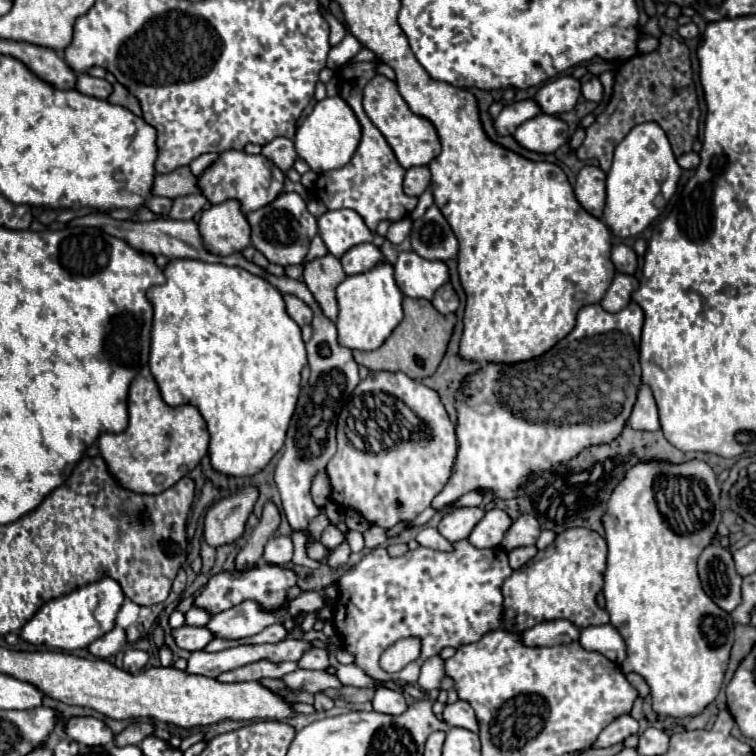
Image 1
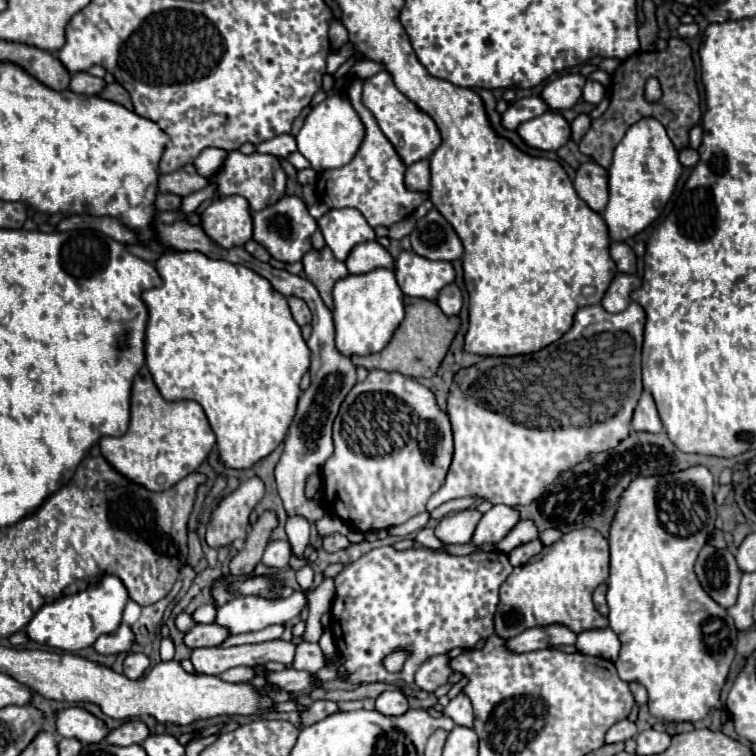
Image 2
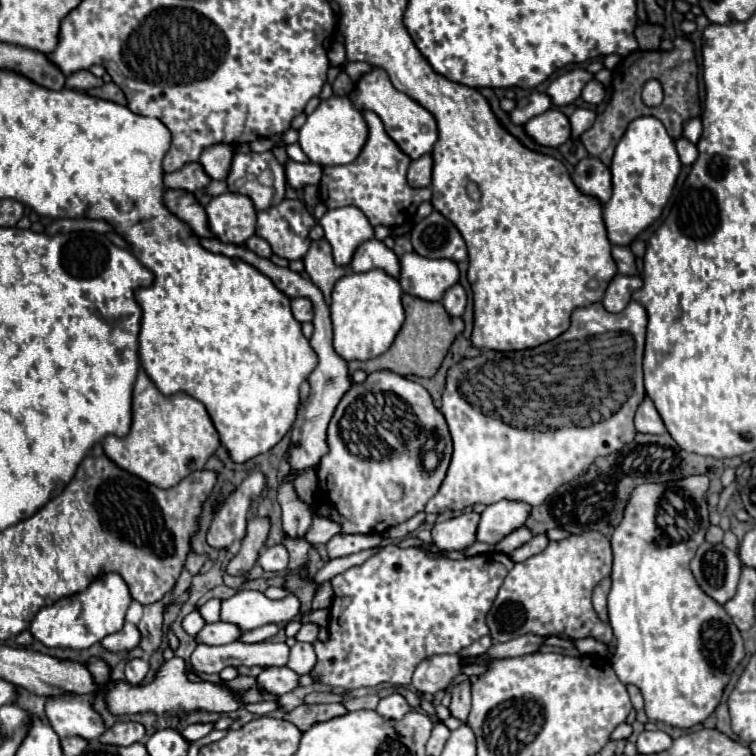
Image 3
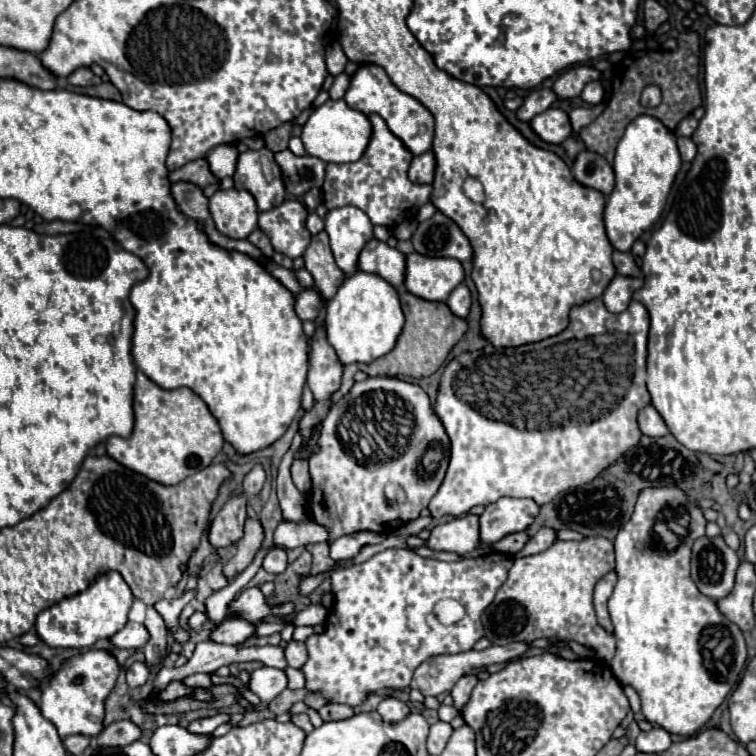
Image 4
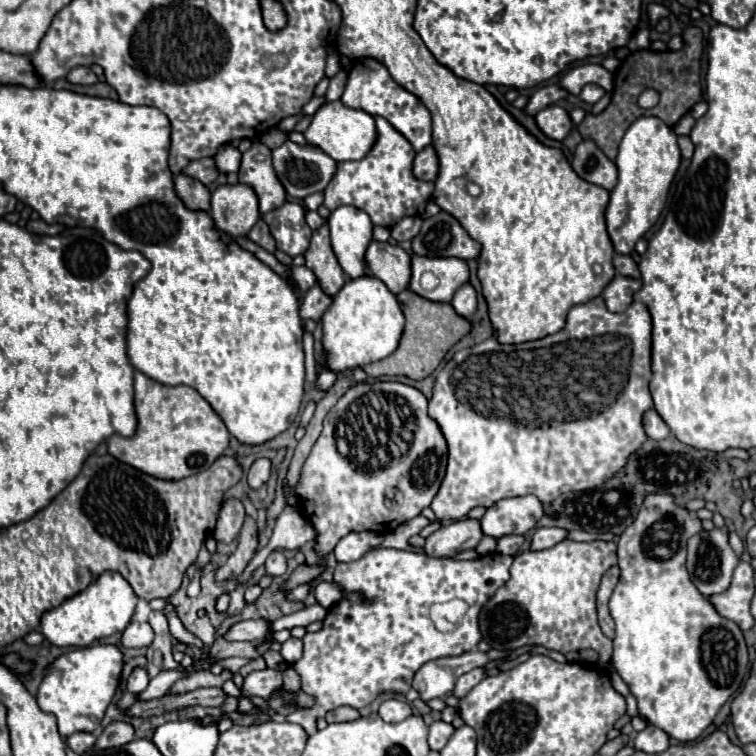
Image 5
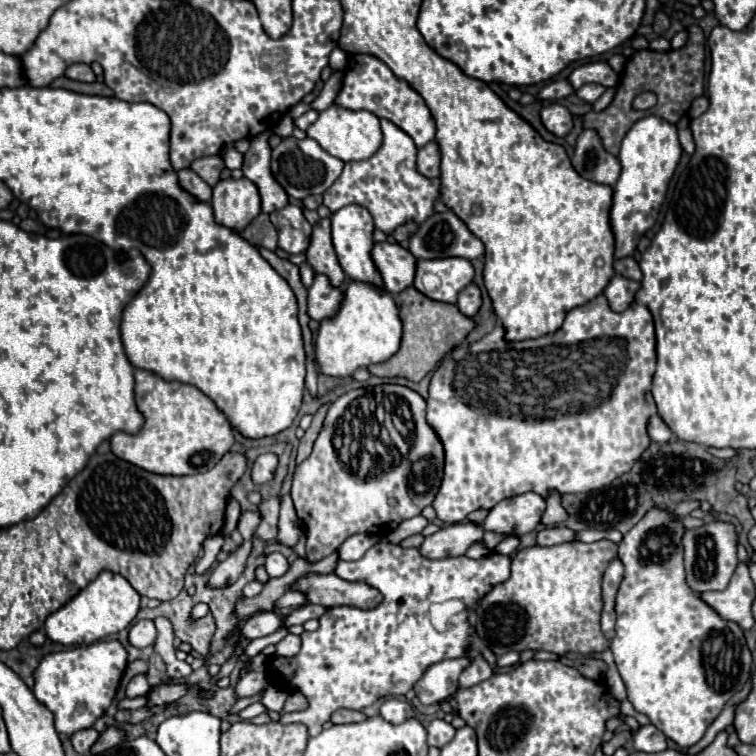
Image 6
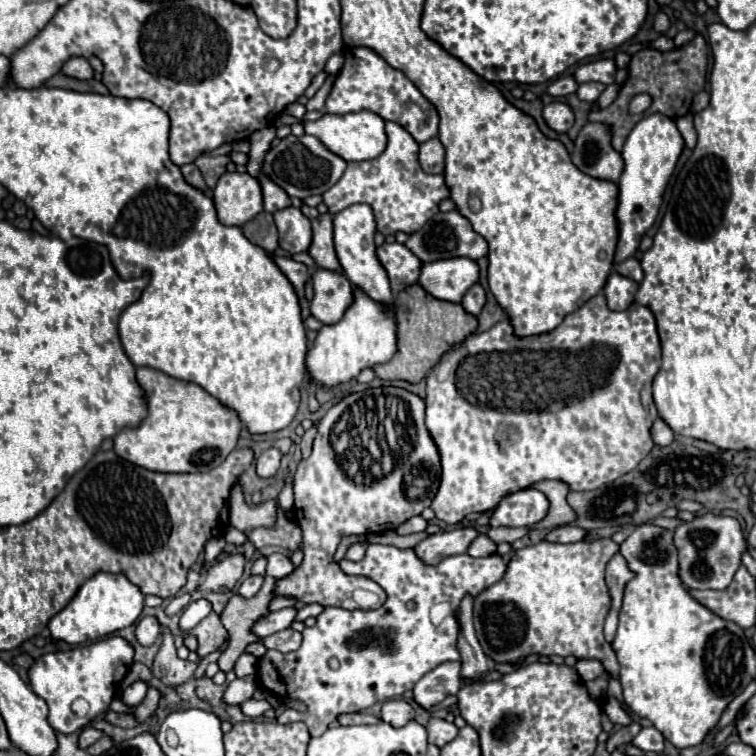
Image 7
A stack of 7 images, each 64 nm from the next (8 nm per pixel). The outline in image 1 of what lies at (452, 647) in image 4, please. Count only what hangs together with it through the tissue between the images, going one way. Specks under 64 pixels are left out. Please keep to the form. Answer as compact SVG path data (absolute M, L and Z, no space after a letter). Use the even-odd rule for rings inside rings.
M468 540L456 542L454 552L430 548L408 550L392 558L378 546L362 556L350 570L338 578L338 600L334 604L332 624L344 646L354 656L354 664L372 680L402 680L416 684L420 666L446 646L464 646L478 642L484 634L500 628L502 618L502 582L512 574L508 554L502 548L478 550ZM416 636L422 642L422 656L404 670L388 674L380 668L382 652L396 640Z

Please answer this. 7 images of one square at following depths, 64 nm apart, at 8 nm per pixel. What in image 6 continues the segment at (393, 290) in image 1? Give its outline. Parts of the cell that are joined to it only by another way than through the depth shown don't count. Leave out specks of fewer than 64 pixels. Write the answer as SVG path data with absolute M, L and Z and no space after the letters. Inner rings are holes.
M350 282L346 286L340 312L332 320L322 320L314 344L314 360L324 376L348 378L358 368L386 362L400 348L402 322L398 308L388 292L364 282Z

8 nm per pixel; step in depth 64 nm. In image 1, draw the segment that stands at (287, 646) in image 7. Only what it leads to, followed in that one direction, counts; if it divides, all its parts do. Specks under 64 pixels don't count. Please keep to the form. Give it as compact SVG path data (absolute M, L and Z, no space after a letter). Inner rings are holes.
M314 646L314 650L306 650L302 658L298 660L298 668L308 668L308 670L326 670L330 666L328 654L324 648Z

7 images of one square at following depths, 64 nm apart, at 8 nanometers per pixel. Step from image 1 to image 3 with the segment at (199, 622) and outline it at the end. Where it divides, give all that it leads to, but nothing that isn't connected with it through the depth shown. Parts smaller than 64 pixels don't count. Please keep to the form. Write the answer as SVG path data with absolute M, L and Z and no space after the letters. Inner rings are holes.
M212 598L200 606L200 614L204 616L206 622L218 622L220 620L220 604L222 604L220 598Z

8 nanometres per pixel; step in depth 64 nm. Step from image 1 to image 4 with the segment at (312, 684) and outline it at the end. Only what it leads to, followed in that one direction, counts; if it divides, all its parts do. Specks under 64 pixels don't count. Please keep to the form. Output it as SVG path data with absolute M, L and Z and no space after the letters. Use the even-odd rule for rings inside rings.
M262 666L258 670L254 670L250 674L250 682L248 688L260 698L260 703L254 707L255 711L262 711L268 708L268 704L274 696L278 696L288 684L288 678L284 674L284 670L276 670L276 668L268 668Z

